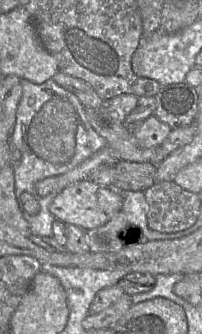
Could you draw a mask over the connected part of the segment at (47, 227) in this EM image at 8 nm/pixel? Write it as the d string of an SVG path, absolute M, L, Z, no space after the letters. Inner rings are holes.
M54 191L43 200L39 200L36 196L33 196L39 204L39 211L37 214L30 215L26 212L21 201L21 195L16 196L19 207L26 221L30 225L30 232L33 235L40 236L47 244L51 245L56 251L67 251L65 247L59 245L59 243L53 238L53 222L55 221L54 215L50 212L50 205L53 199L60 191Z

